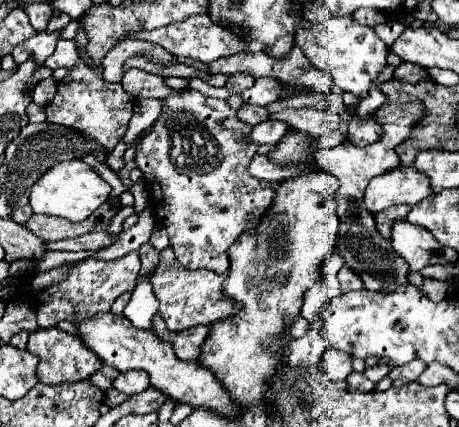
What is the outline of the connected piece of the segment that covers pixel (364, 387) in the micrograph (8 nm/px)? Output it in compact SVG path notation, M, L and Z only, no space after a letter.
M355 371L347 377L347 383L349 383L349 389L353 389L353 391L371 391L371 389L375 389L375 383L371 383L363 373L355 373Z

